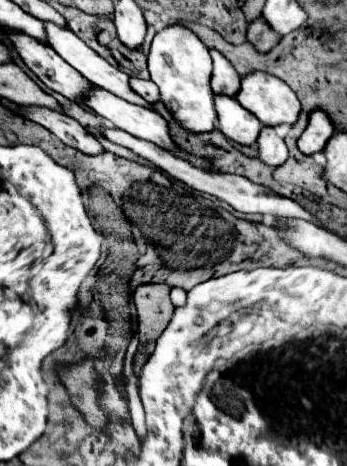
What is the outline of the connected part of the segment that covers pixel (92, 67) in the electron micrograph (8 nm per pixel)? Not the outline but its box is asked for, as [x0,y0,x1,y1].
[46,23,154,109]

